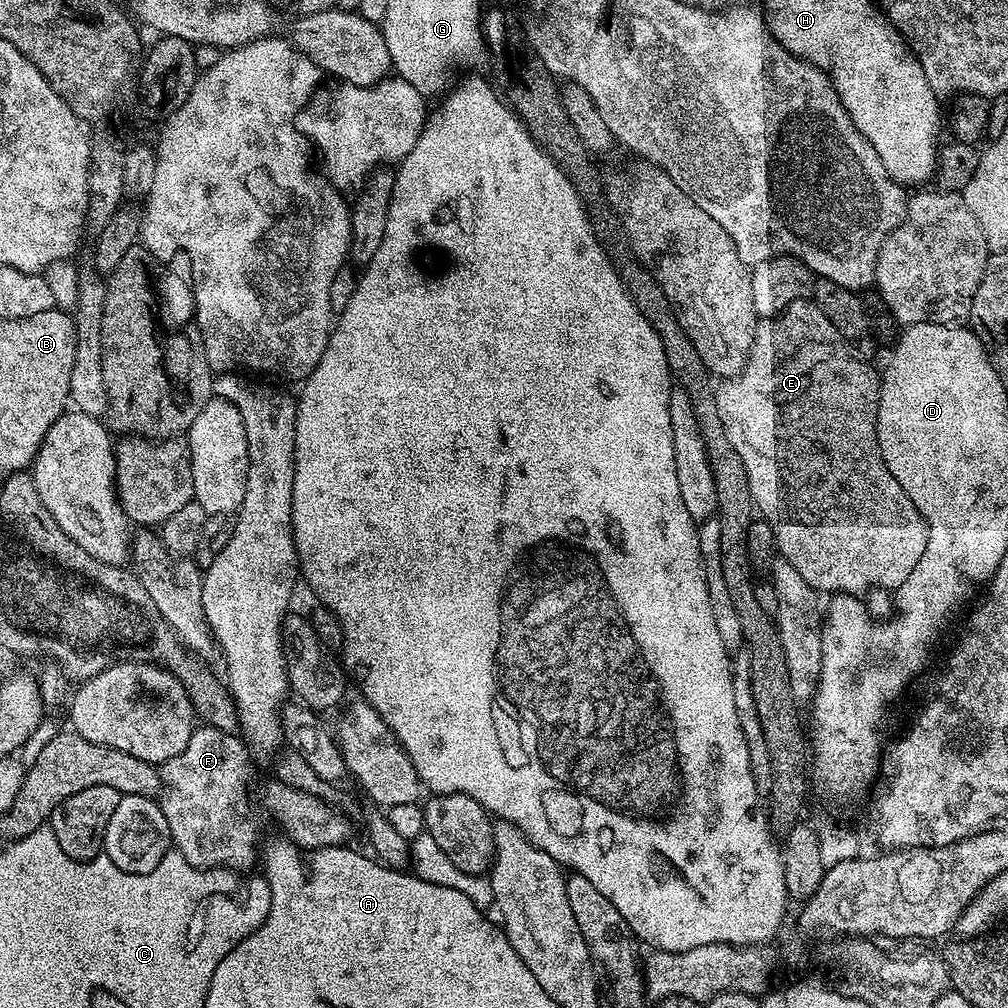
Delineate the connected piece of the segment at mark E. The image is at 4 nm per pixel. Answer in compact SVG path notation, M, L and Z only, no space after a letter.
M808 298L795 300L780 315L761 319L757 323L752 351L748 354L744 369L737 376L721 379L714 388L718 418L722 418L722 426L726 426L726 434L734 445L734 450L738 450L738 458L742 458L742 466L746 466L746 478L750 482L755 511L771 526L772 536L776 539L775 551L786 562L790 562L790 566L794 566L794 570L798 570L798 574L802 574L802 578L806 578L806 582L810 582L810 586L821 594L864 594L874 588L900 588L902 582L910 578L910 570L918 566L928 541L928 523L924 521L918 506L910 502L910 494L902 490L898 478L890 474L878 446L876 419L881 373L875 372L866 361L859 360L848 348L851 348L849 341L844 339L834 321L826 318L826 314L815 302Z

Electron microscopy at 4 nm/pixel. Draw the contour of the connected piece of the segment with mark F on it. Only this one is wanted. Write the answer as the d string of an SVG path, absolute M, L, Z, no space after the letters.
M200 726L195 729L190 738L190 742L186 746L186 750L182 750L182 754L178 754L174 758L170 758L160 768L160 778L162 781L162 795L159 797L158 803L166 814L166 822L170 822L170 834L172 835L172 843L175 851L181 852L182 855L190 862L190 866L195 868L231 868L233 870L248 870L252 863L258 860L258 844L256 848L256 824L252 821L252 804L248 801L248 779L252 776L252 760L250 749L239 735L223 732L211 726Z

